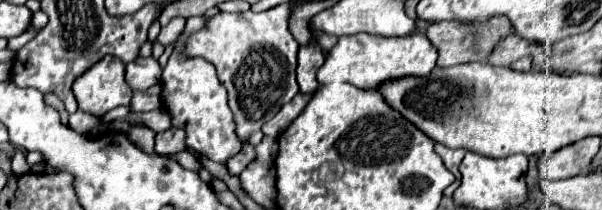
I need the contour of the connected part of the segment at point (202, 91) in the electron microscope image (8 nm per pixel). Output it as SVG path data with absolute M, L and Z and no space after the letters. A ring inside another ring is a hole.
M190 17L184 33L176 41L176 49L168 59L168 65L162 71L162 103L172 117L172 127L180 127L186 131L186 147L196 153L208 157L216 163L226 163L242 149L242 141L236 135L236 123L232 111L228 109L226 89L216 77L216 69L212 63L204 59L188 59L182 55L182 39L200 31L208 19Z

